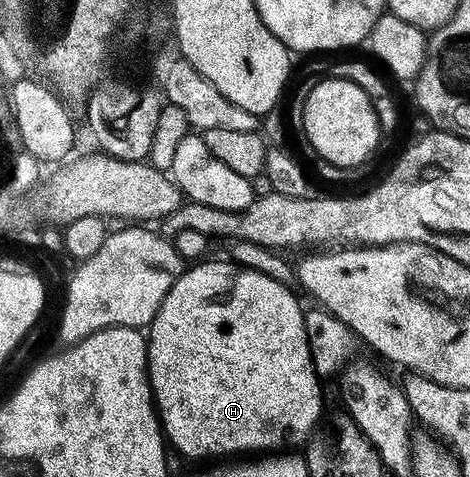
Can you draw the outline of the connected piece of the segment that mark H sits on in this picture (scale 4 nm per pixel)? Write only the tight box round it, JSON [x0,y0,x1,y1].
[146,260,323,460]

